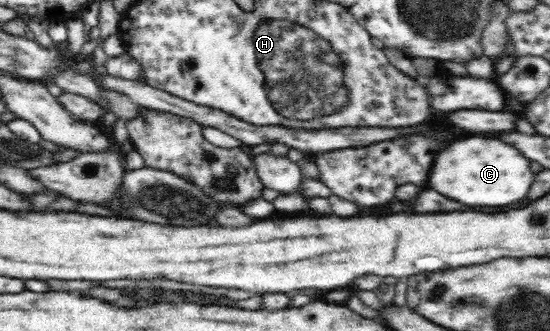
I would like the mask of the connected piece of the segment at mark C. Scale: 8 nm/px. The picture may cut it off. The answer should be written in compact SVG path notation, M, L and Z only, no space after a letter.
M465 138L437 154L429 184L439 194L467 206L507 206L527 196L533 176L529 160L517 148L491 138Z

